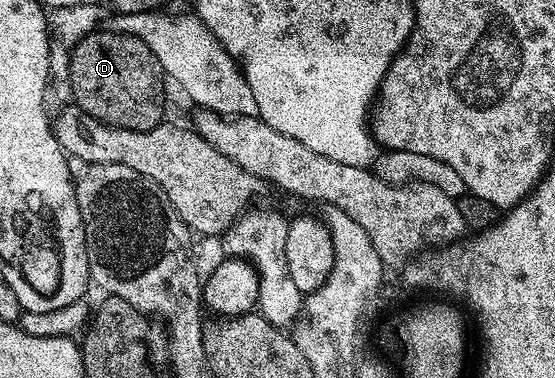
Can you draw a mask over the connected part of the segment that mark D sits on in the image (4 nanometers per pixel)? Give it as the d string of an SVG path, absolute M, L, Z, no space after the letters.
M95 30L70 51L69 84L75 107L102 124L126 130L154 130L165 119L166 77L149 46L130 34Z

